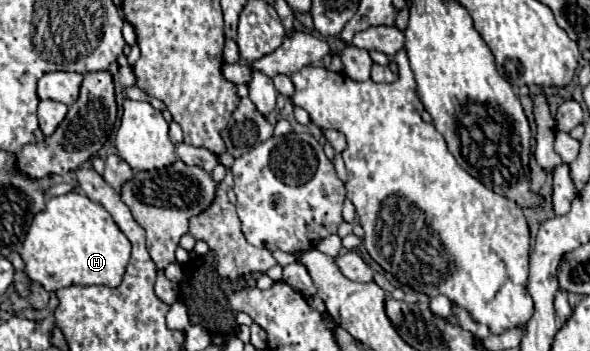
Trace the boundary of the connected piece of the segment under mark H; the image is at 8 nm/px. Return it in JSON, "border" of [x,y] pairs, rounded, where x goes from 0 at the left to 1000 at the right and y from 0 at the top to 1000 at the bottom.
{"border":[[[119,544],[88,561],[75,601],[58,613],[34,732],[44,783],[85,835],[119,812],[197,818],[220,744],[220,687],[169,578],[156,573],[139,544]]]}

